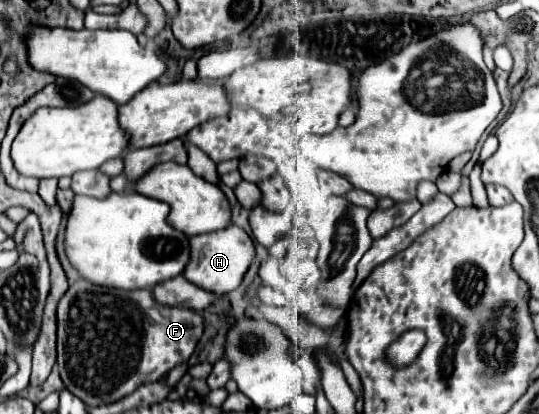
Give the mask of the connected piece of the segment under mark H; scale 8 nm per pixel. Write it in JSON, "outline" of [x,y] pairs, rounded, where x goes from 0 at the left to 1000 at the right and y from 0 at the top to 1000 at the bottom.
{"outline":[[[436,543],[380,568],[358,568],[351,572],[351,597],[354,597],[354,626],[340,655],[340,669],[351,674],[358,688],[391,703],[399,713],[417,713],[440,698],[473,621],[473,597],[466,572],[447,548]]]}

